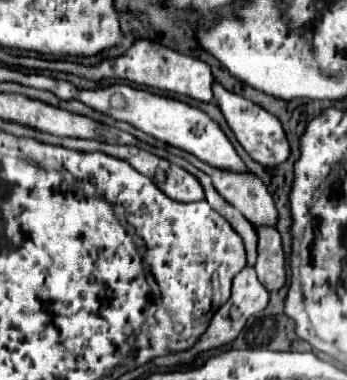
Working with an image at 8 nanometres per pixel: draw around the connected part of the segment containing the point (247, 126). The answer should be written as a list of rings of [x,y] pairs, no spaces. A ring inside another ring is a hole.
[[[215,81],[213,85],[213,97],[215,97],[215,103],[217,107],[221,109],[229,129],[235,133],[237,141],[241,143],[241,147],[261,165],[265,167],[275,167],[279,163],[283,163],[287,157],[289,157],[289,143],[287,143],[287,137],[285,137],[285,131],[279,123],[279,119],[275,115],[271,115],[269,111],[265,111],[263,107],[255,105],[253,101],[225,89],[221,83]]]

